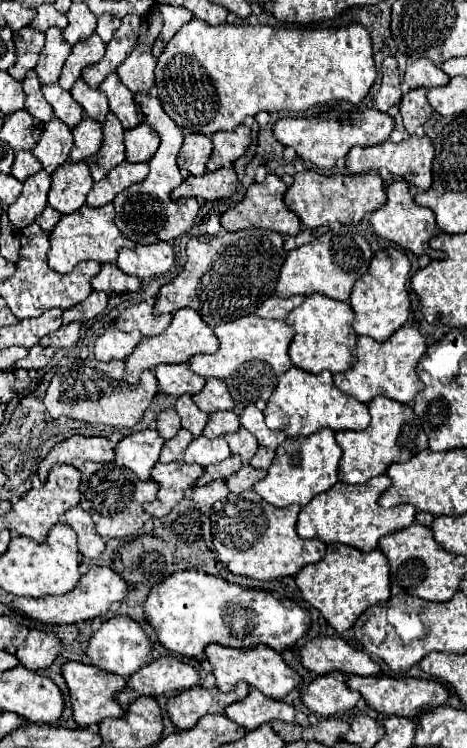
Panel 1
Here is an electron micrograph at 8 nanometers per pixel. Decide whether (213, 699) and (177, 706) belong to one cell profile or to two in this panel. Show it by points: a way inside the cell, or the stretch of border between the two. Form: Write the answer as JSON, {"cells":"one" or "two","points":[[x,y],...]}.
{"cells":"one","points":[[195,707]]}

